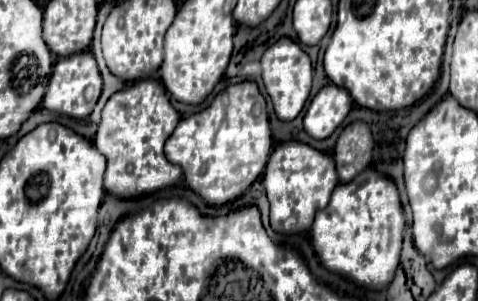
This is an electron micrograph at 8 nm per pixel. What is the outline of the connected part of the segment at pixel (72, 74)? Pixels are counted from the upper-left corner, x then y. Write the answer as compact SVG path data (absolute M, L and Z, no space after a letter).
M90 51L76 53L74 57L58 59L58 63L54 65L42 107L46 107L48 111L54 111L58 115L86 119L92 113L92 109L100 97L100 91L102 91L102 77L100 77L96 59L92 57Z

